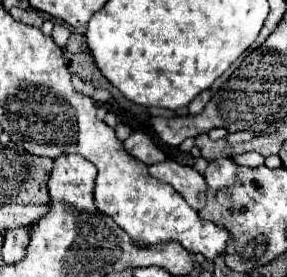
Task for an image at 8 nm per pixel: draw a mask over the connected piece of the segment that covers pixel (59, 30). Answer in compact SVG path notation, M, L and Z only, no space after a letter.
M56 24L56 26L54 26L54 32L52 32L52 38L54 38L54 42L62 48L62 46L68 42L68 38L70 38L70 28L64 26L64 24Z

